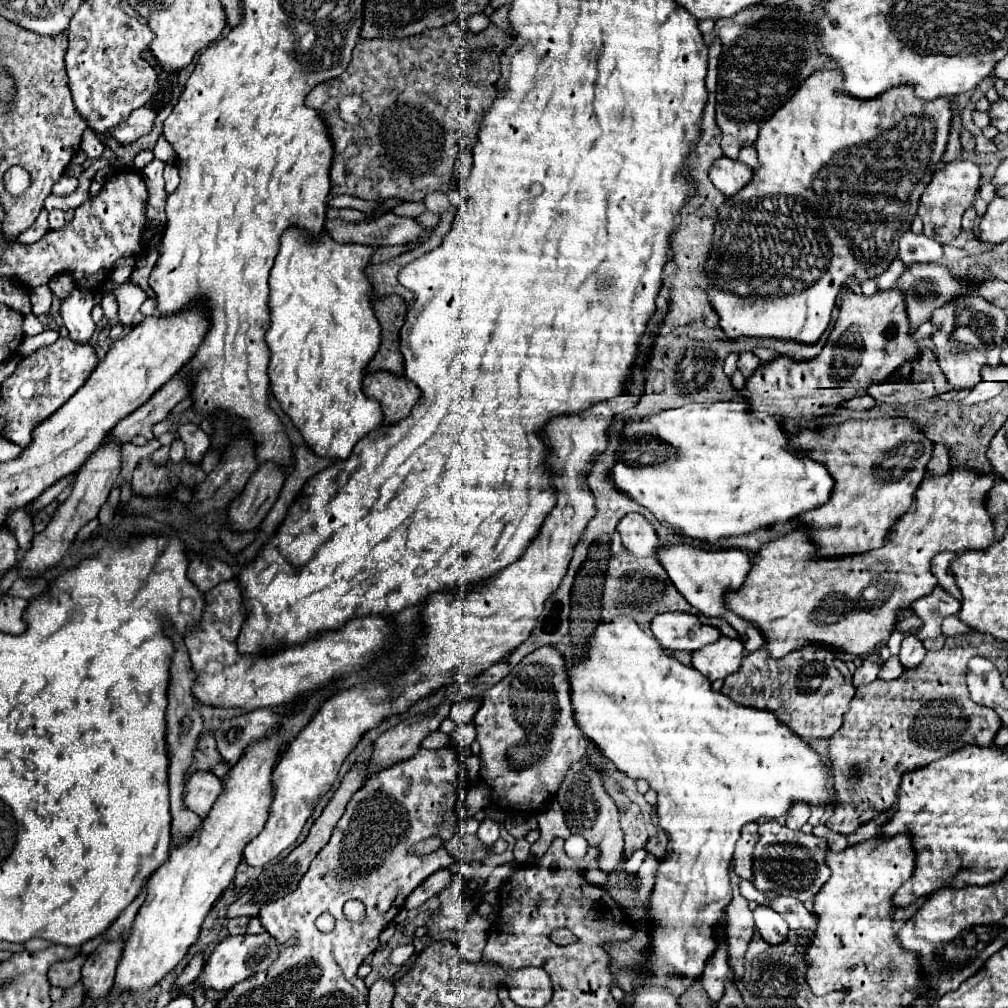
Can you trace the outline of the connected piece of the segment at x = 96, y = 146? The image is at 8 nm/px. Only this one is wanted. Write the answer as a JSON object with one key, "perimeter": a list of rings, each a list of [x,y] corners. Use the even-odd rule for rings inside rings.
{"perimeter":[[[84,137],[82,139],[82,151],[86,153],[86,157],[90,159],[98,159],[104,151],[104,145],[100,145],[98,137]]]}

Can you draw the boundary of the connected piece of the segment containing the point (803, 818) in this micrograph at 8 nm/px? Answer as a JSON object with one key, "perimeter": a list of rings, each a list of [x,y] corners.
{"perimeter":[[[800,805],[800,809],[792,809],[786,815],[786,827],[794,829],[794,831],[800,831],[802,825],[808,821],[808,817],[810,817],[810,809],[806,809],[806,805]]]}

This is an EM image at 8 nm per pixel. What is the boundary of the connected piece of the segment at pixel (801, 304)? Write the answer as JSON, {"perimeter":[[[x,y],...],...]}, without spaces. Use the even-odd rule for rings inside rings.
{"perimeter":[[[822,69],[818,73],[812,73],[804,81],[802,89],[798,89],[798,93],[792,97],[792,101],[782,105],[782,109],[778,109],[778,113],[774,113],[774,117],[770,117],[766,125],[762,125],[758,135],[758,145],[754,145],[760,159],[760,167],[754,171],[754,179],[734,197],[730,197],[726,205],[722,205],[722,209],[718,209],[718,223],[716,223],[706,271],[710,277],[708,295],[712,301],[712,307],[720,315],[720,327],[724,329],[726,337],[730,339],[778,337],[778,339],[794,339],[800,343],[816,343],[830,323],[830,313],[834,309],[836,295],[840,287],[846,283],[846,277],[856,275],[858,281],[864,281],[864,279],[882,275],[888,269],[888,265],[896,259],[898,237],[902,237],[902,233],[910,227],[918,209],[920,193],[930,183],[930,177],[938,169],[940,159],[946,151],[952,115],[954,115],[952,99],[938,97],[934,101],[924,101],[916,97],[912,85],[892,87],[874,99],[856,99],[842,91],[842,73],[838,69],[830,69],[830,71]]]}

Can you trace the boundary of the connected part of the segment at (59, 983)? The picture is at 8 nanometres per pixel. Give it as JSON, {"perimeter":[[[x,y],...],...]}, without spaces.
{"perimeter":[[[78,955],[72,961],[54,963],[50,967],[50,973],[48,973],[50,983],[54,987],[62,987],[62,989],[68,989],[68,987],[76,985],[80,981],[80,969],[82,969],[84,961],[86,961],[86,955]]]}

